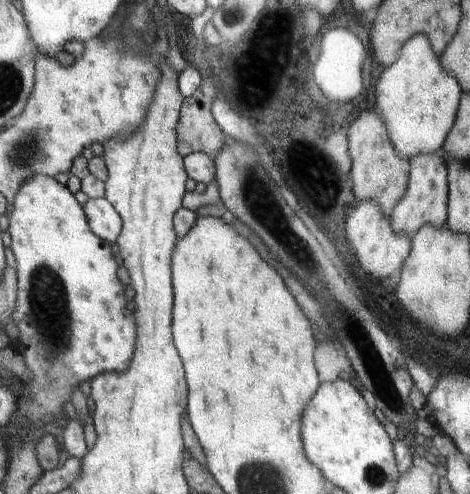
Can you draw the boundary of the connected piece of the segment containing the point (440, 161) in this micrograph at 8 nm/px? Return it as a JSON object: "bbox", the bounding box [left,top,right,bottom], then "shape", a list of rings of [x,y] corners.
{"bbox":[390,153,449,238],"shape":[[[422,153],[415,155],[409,162],[409,183],[406,196],[398,202],[390,214],[390,223],[396,233],[410,238],[427,223],[437,227],[448,224],[449,211],[449,174],[448,162],[440,153]]]}

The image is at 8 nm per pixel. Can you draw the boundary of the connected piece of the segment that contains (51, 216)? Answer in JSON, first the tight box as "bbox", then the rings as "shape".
{"bbox":[9,175,137,439],"shape":[[[38,175],[34,179],[28,180],[21,191],[17,193],[14,203],[10,206],[10,211],[9,232],[10,237],[12,237],[10,248],[16,259],[17,270],[16,301],[11,316],[11,338],[13,340],[12,346],[17,353],[22,355],[24,364],[30,373],[30,382],[21,380],[26,388],[24,392],[31,391],[31,395],[27,398],[18,398],[17,411],[11,422],[11,428],[15,429],[24,439],[30,439],[41,434],[40,427],[47,423],[53,423],[55,419],[60,419],[63,416],[65,404],[71,400],[72,393],[82,383],[106,372],[124,373],[131,366],[137,345],[137,322],[135,317],[132,316],[132,308],[131,310],[126,308],[128,300],[126,300],[124,286],[118,280],[118,262],[114,260],[111,243],[93,232],[92,226],[89,225],[89,220],[85,216],[84,208],[76,201],[74,194],[69,192],[66,185],[58,183],[55,178]]]}

